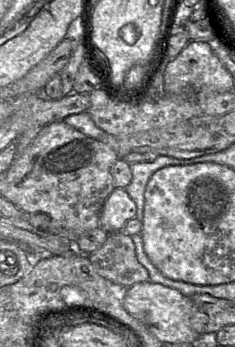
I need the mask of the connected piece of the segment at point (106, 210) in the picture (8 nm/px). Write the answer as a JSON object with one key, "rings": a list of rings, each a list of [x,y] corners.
{"rings":[[[114,188],[100,212],[99,226],[109,233],[122,231],[125,224],[136,217],[137,207],[125,188]]]}

